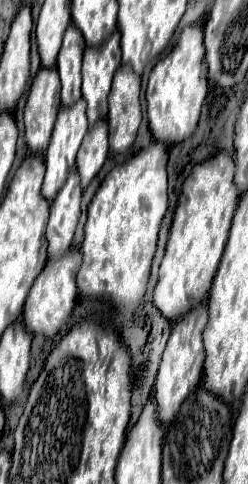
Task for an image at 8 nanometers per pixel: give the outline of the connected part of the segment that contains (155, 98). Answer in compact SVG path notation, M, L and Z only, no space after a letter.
M195 23L181 31L171 53L165 59L161 59L149 75L145 99L147 99L149 129L153 137L163 143L177 143L187 139L197 127L205 97L207 97L207 69L203 47L203 25Z

